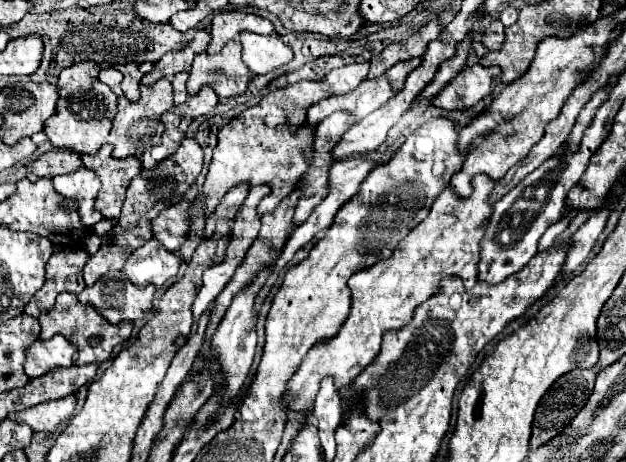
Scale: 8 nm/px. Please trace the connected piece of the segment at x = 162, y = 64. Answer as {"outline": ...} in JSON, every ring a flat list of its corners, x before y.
{"outline":[[190,43,185,44,181,50,167,52,167,54,153,64,153,70,149,74,145,74,141,82,145,86,151,86,153,82,157,82,161,78,172,80,175,74,179,72,190,72,193,59,196,56,196,52,191,48]]}

